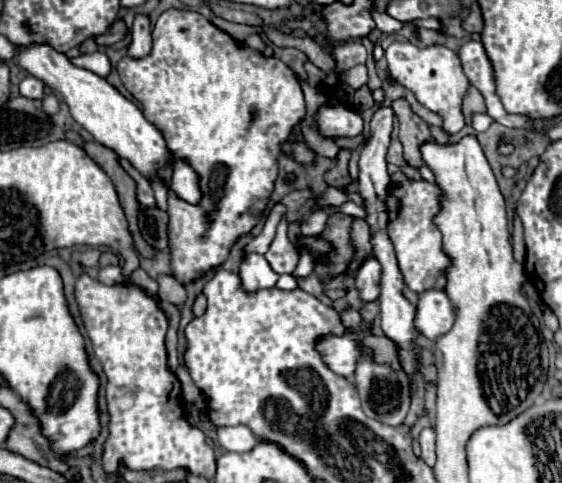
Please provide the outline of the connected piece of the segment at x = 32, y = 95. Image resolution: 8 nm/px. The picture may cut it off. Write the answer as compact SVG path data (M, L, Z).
M32 75L24 77L20 83L20 95L28 99L42 99L44 97L44 83Z

